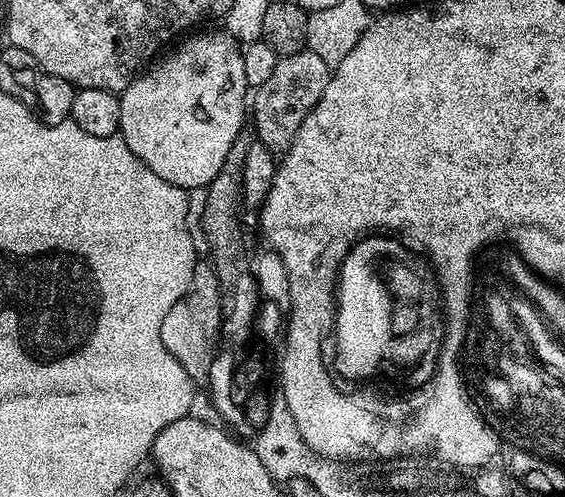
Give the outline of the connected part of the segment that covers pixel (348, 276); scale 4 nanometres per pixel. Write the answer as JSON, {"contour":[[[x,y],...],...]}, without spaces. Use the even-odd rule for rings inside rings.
{"contour":[[[367,241],[363,245],[359,245],[353,255],[347,259],[345,263],[345,271],[343,271],[343,285],[341,285],[341,311],[339,311],[339,331],[338,331],[338,357],[333,367],[338,373],[347,379],[361,379],[357,381],[367,381],[373,375],[380,374],[379,363],[383,359],[383,355],[387,355],[385,351],[389,349],[389,301],[387,295],[383,291],[383,287],[377,283],[373,271],[371,271],[371,261],[373,255],[379,253],[397,253],[397,245],[389,243],[389,241]]]}

